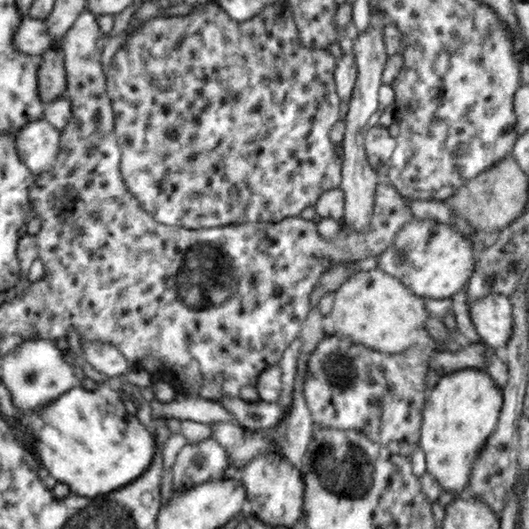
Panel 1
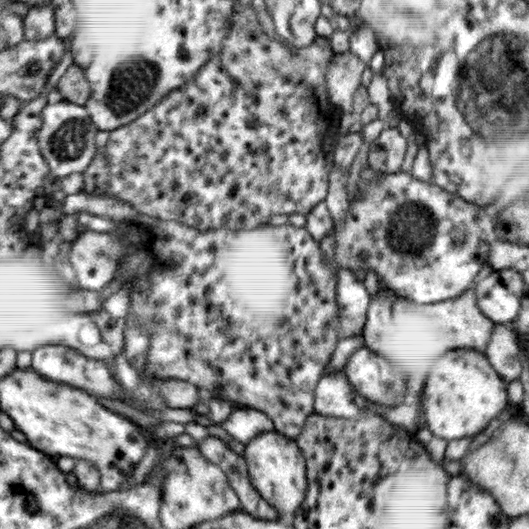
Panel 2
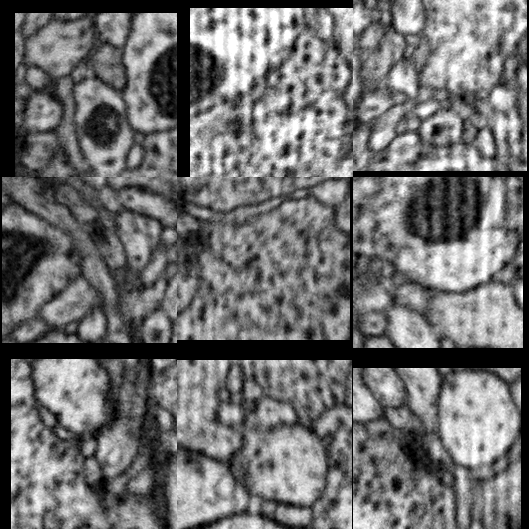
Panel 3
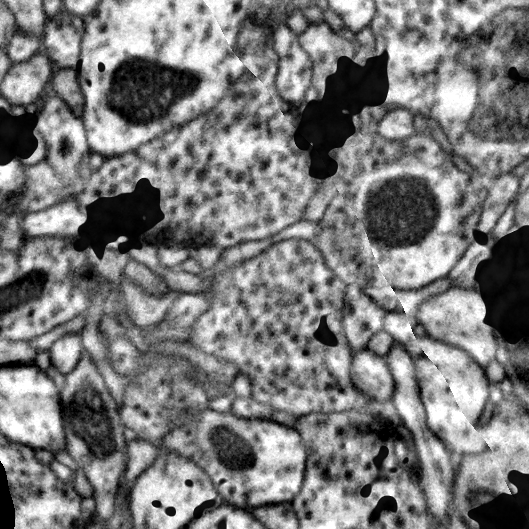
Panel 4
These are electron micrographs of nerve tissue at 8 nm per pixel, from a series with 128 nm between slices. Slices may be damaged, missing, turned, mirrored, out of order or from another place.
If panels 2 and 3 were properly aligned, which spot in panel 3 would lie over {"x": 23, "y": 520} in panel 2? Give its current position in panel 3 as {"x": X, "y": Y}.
{"x": 30, "y": 496}

